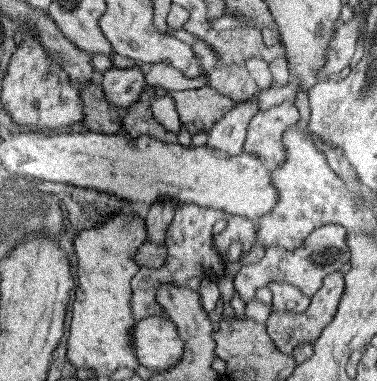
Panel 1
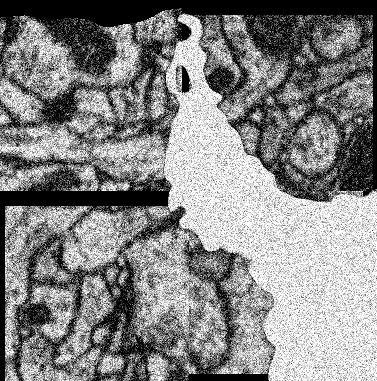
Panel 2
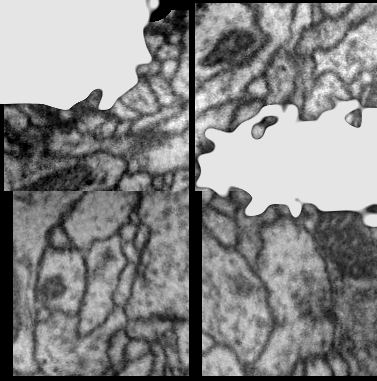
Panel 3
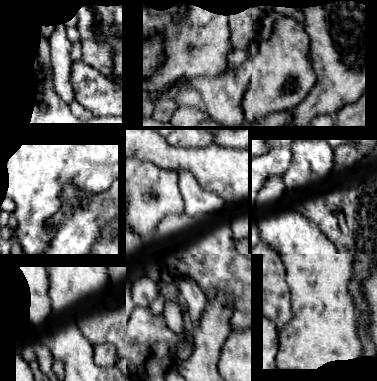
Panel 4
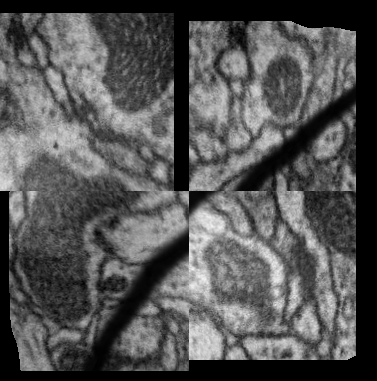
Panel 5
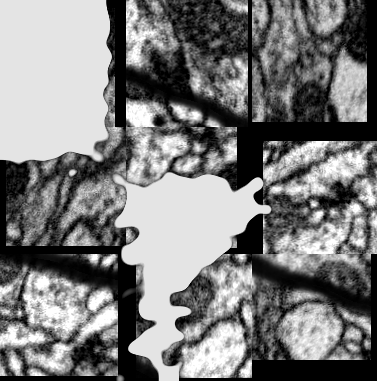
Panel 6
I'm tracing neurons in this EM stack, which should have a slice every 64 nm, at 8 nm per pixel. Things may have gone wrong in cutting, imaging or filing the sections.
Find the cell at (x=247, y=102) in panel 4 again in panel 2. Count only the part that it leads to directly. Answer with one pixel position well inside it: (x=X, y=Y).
(x=158, y=91)

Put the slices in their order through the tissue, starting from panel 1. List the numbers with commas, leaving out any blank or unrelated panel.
1, 4, 2, 3, 6, 5

